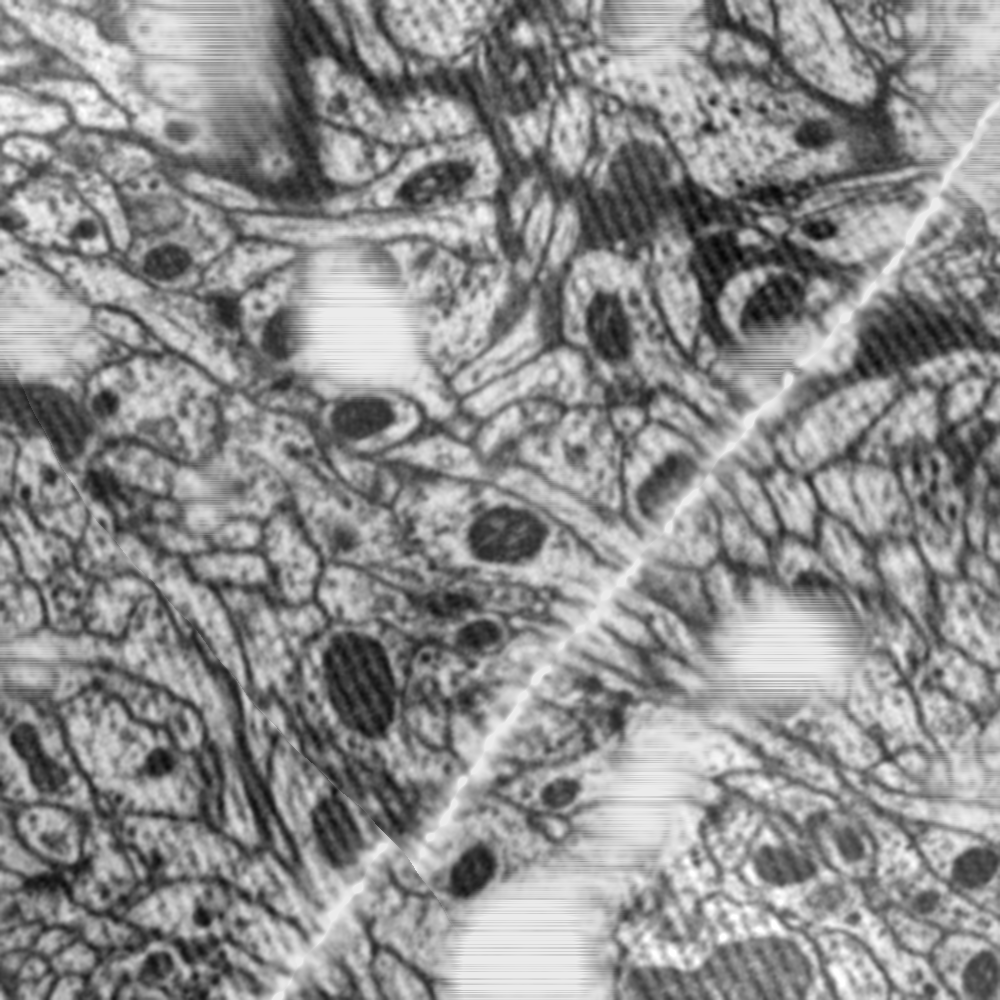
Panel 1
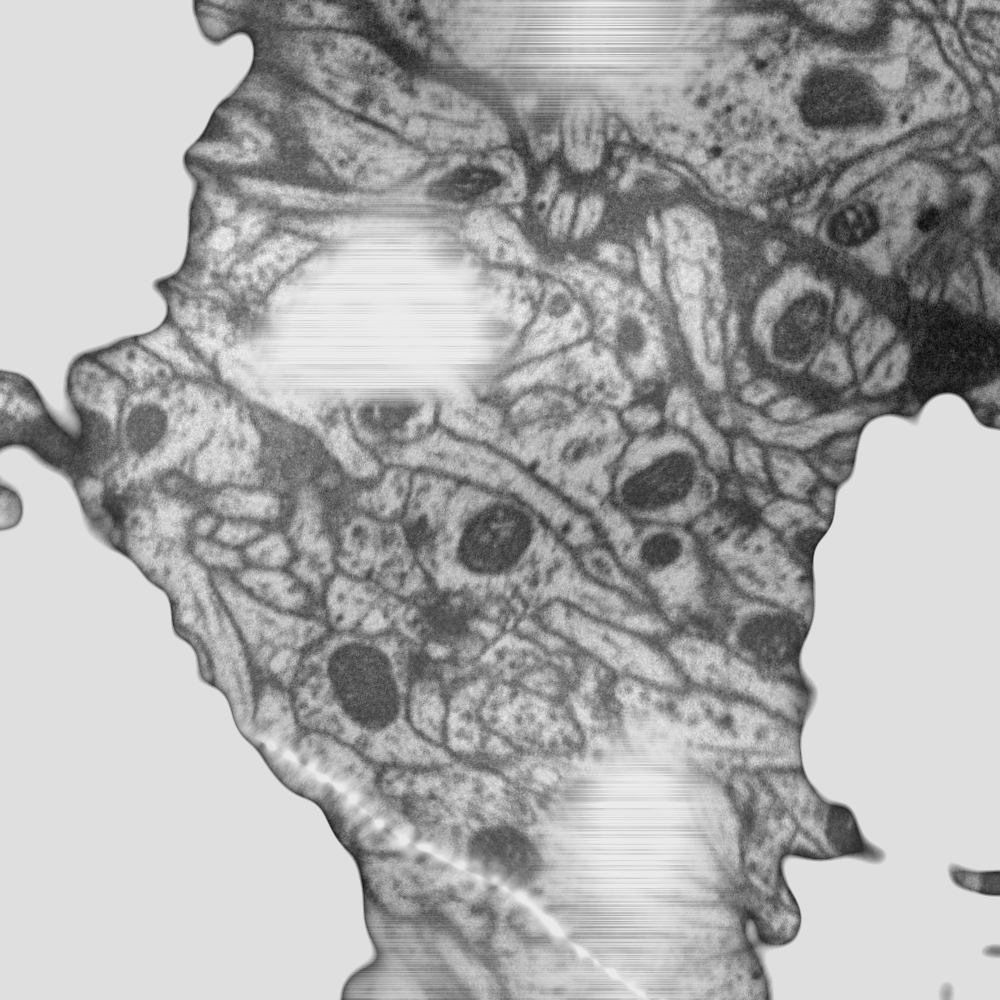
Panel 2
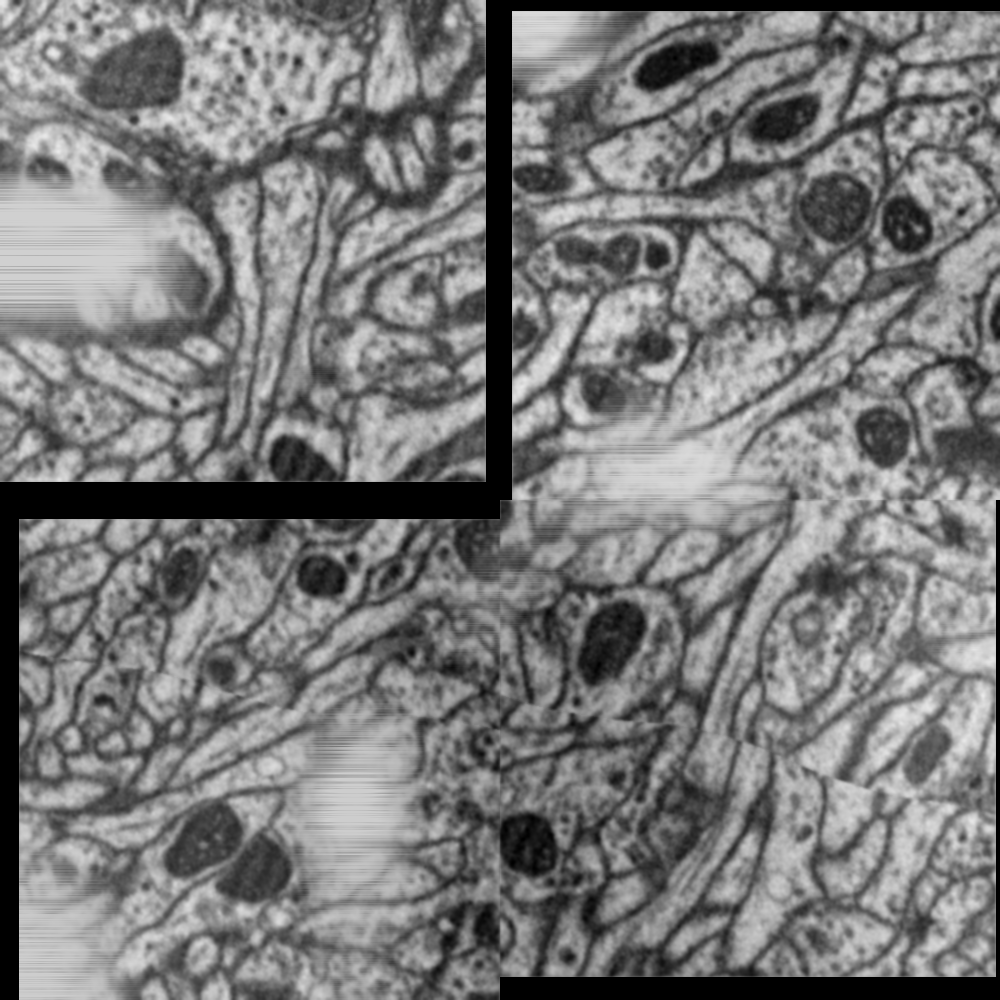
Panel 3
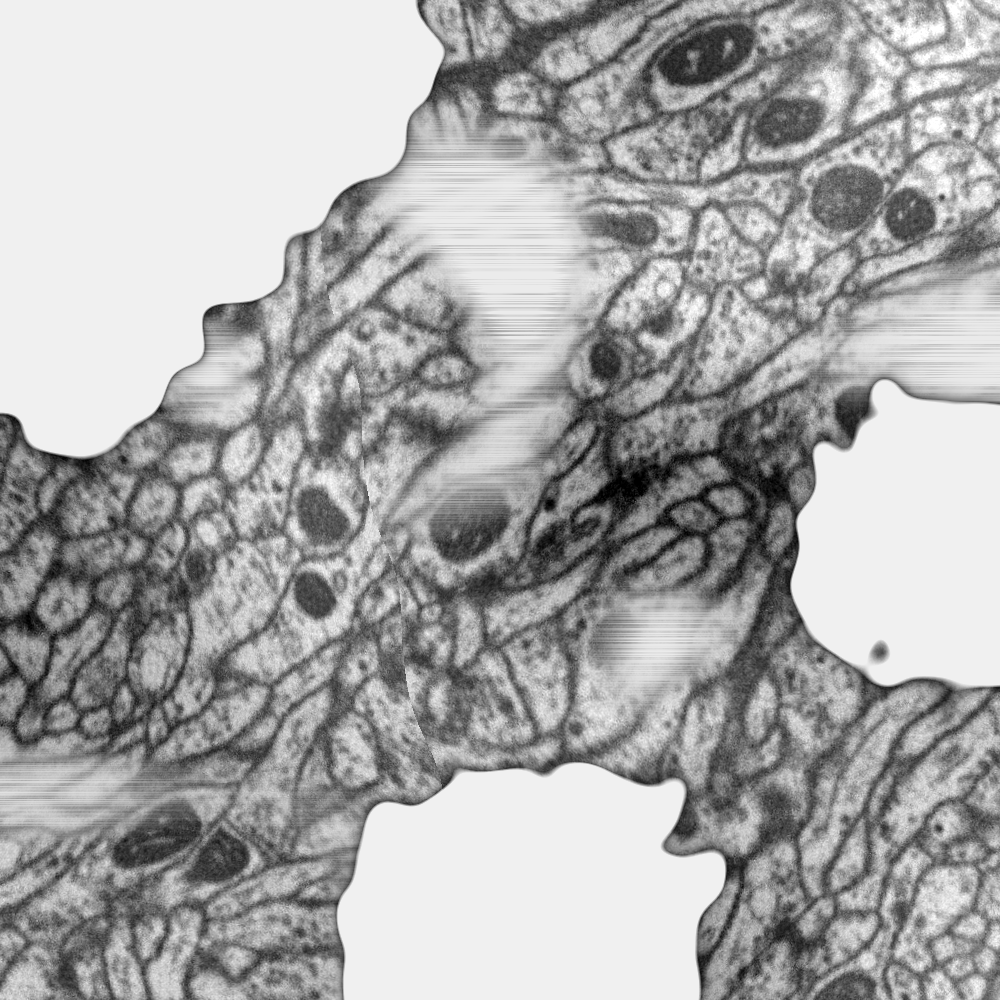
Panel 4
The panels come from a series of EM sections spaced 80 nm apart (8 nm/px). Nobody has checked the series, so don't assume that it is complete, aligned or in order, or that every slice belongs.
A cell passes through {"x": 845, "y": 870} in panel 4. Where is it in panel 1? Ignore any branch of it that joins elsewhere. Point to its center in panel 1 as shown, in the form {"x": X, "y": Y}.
{"x": 163, "y": 841}

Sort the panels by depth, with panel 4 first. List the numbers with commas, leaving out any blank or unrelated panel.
4, 3, 2, 1

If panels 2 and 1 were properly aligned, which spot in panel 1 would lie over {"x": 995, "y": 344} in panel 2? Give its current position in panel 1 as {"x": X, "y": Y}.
{"x": 957, "y": 317}

